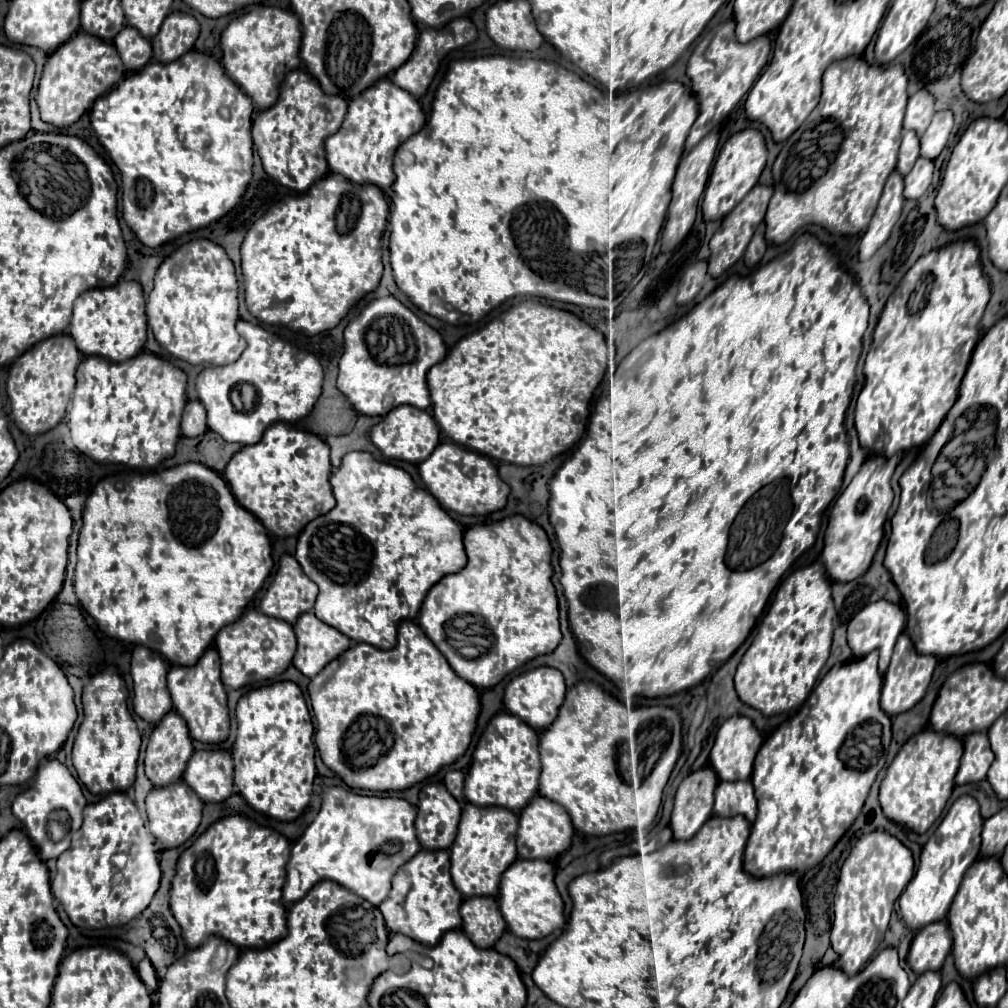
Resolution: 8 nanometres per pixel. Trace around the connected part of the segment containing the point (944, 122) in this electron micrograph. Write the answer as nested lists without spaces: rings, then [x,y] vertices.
[[[951,110],[937,112],[933,116],[933,122],[929,124],[927,132],[921,136],[921,156],[935,160],[941,154],[941,150],[947,146],[951,130],[953,130]]]

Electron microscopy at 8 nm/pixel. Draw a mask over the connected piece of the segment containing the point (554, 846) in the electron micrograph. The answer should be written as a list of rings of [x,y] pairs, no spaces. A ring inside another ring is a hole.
[[[535,796],[519,814],[517,830],[517,854],[521,860],[557,860],[565,850],[569,850],[573,838],[573,824],[567,810],[543,796]]]

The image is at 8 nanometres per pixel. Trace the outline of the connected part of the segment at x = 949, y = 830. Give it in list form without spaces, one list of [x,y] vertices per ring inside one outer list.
[[[961,796],[947,816],[941,820],[929,842],[923,846],[919,868],[913,880],[907,884],[905,892],[899,898],[899,908],[903,916],[903,924],[917,932],[931,922],[939,922],[947,918],[949,906],[959,890],[959,884],[967,872],[967,868],[977,860],[981,846],[981,826],[983,818],[979,814],[979,804],[971,796]]]

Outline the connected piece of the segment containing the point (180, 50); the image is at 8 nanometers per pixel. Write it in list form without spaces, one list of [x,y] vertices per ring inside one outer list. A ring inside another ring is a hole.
[[[181,12],[169,14],[159,34],[151,40],[153,60],[159,60],[161,64],[177,60],[185,52],[193,50],[197,36],[199,36],[199,22],[193,16]]]

